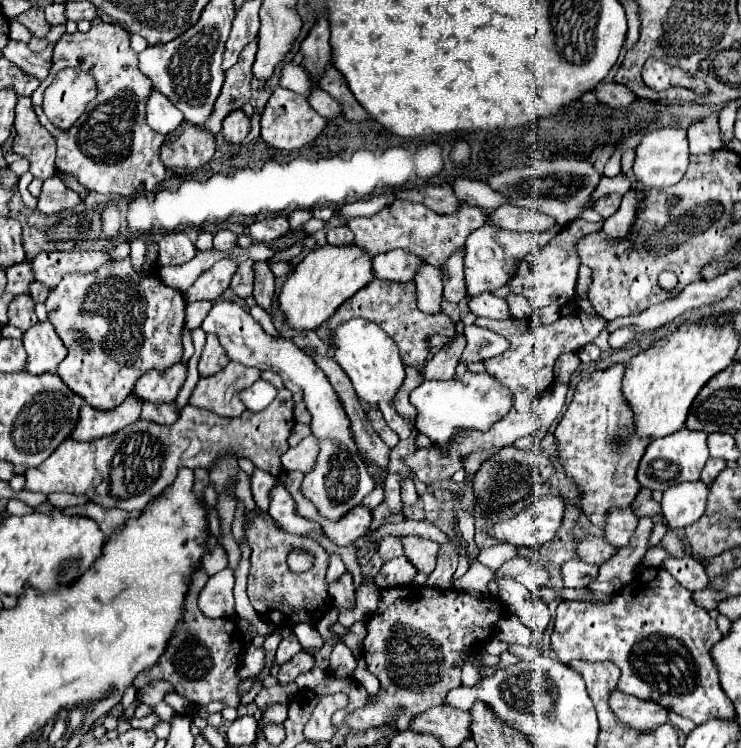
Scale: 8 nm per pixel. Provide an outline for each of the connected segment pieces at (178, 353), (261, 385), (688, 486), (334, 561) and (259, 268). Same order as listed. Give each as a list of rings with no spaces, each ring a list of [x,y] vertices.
[[[157,242],[147,244],[147,272],[141,274],[133,268],[131,260],[111,260],[97,268],[95,272],[67,274],[51,292],[45,302],[49,320],[55,326],[57,336],[61,336],[67,356],[59,364],[57,374],[61,380],[77,392],[89,406],[107,410],[121,404],[133,390],[133,384],[151,368],[165,370],[181,360],[183,344],[181,332],[185,326],[185,294],[177,288],[167,286],[159,276],[157,266],[159,248]]]
[[[259,380],[253,386],[241,391],[239,397],[247,410],[259,412],[259,410],[263,410],[274,400],[277,393],[277,389],[271,382]]]
[[[701,480],[677,484],[663,492],[661,512],[673,530],[685,528],[703,516],[707,496],[709,486]]]
[[[336,553],[330,554],[329,566],[325,578],[327,586],[329,586],[331,582],[337,580],[342,574],[346,572],[346,570],[346,566],[343,563],[341,557]]]
[[[255,262],[255,290],[253,298],[257,306],[261,306],[265,312],[271,310],[271,300],[275,292],[275,276],[267,262]]]

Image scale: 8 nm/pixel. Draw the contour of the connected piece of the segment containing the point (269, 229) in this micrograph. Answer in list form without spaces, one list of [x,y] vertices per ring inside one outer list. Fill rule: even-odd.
[[[273,216],[267,220],[255,220],[249,224],[249,234],[257,242],[273,242],[281,236],[285,236],[289,230],[289,222],[285,216]]]

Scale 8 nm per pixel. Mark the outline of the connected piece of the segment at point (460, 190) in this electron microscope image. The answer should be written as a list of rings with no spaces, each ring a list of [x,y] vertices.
[[[457,178],[453,182],[453,190],[455,194],[465,200],[467,204],[477,204],[485,210],[487,216],[493,214],[493,210],[501,204],[505,204],[505,196],[501,196],[501,192],[493,190],[489,184],[479,182],[479,180],[467,180],[467,178]]]

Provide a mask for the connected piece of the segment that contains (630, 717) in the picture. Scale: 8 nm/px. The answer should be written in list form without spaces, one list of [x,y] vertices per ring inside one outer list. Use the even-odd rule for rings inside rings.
[[[615,690],[609,704],[625,726],[641,732],[649,732],[667,722],[667,710],[661,708],[661,704],[653,704],[653,700],[637,700],[635,696],[625,696],[623,692]]]

